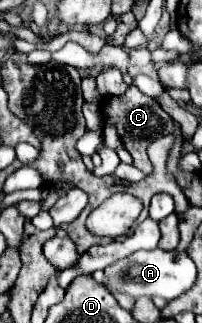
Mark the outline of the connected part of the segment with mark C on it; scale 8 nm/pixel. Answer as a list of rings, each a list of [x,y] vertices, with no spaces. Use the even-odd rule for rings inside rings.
[[[130,86],[122,96],[110,96],[108,102],[106,102],[106,98],[104,98],[102,112],[104,112],[104,116],[106,116],[110,122],[114,122],[114,126],[116,126],[116,130],[118,130],[118,134],[120,134],[120,140],[124,142],[126,150],[132,154],[132,160],[134,160],[132,164],[134,164],[136,168],[142,168],[146,174],[152,172],[152,164],[150,164],[150,160],[148,160],[148,156],[146,156],[146,146],[154,140],[154,136],[168,134],[168,132],[176,134],[176,144],[174,144],[174,148],[172,148],[170,162],[168,162],[168,168],[174,166],[172,170],[176,170],[176,164],[180,162],[180,156],[182,156],[180,150],[182,150],[184,136],[182,136],[182,132],[180,132],[180,126],[156,104],[154,98],[142,94],[136,86]]]

